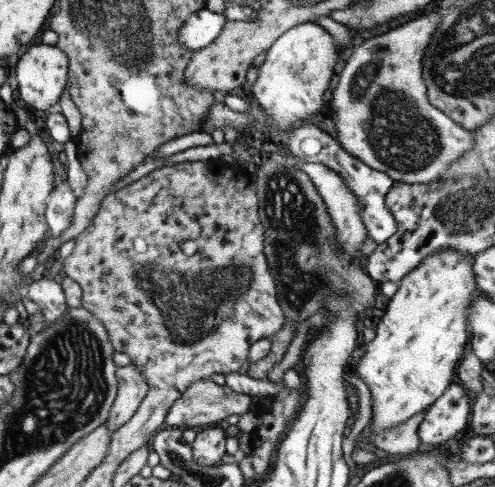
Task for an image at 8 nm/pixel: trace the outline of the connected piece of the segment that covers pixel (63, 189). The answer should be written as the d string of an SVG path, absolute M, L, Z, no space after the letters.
M66 180L59 182L49 192L44 219L52 237L59 236L69 226L75 199Z

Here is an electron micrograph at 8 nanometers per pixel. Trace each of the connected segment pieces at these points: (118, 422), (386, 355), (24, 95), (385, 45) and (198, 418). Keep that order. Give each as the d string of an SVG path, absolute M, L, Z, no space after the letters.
M131 362L123 367L116 367L115 376L116 397L105 421L112 432L131 418L148 389L140 370Z
M445 247L422 258L418 267L412 268L398 282L397 291L384 306L384 313L375 326L375 337L366 343L365 352L355 369L371 392L372 416L359 434L363 441L369 442L369 434L395 426L427 408L455 380L454 368L468 344L468 304L472 296L479 293L473 280L473 257Z
M38 41L29 45L27 51L15 62L15 78L19 99L27 104L27 109L41 117L48 111L56 110L56 104L62 96L65 85L69 84L67 55L55 46L46 46Z
M433 12L413 18L380 36L367 38L359 42L353 52L347 52L337 70L339 80L329 100L335 140L337 139L339 147L347 155L359 159L373 170L387 173L394 181L407 184L429 183L473 146L473 135L470 131L455 124L427 102L425 85L420 78L422 56L440 21L441 16Z
M209 378L196 380L186 387L179 399L174 400L164 418L164 426L203 426L203 424L223 425L227 415L249 412L250 395L231 391L225 385L217 385Z

